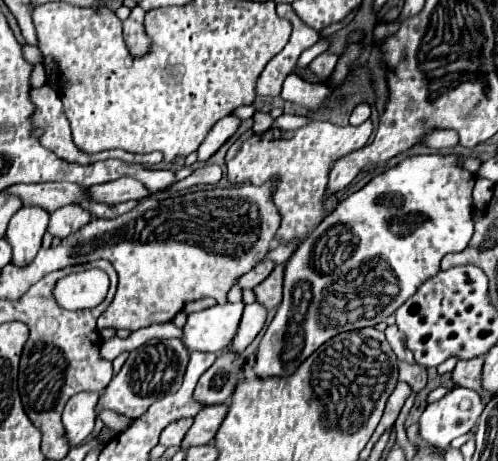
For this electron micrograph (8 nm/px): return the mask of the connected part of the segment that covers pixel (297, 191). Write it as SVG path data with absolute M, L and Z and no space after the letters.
M367 120L361 126L335 126L329 122L309 122L297 130L285 132L285 130L267 130L263 134L253 134L243 140L241 150L227 162L227 176L231 184L251 182L251 184L263 184L273 174L281 176L281 182L275 192L275 206L281 212L281 226L277 230L277 240L293 240L297 236L307 236L323 218L325 210L335 206L335 196L329 198L329 202L323 202L323 194L327 188L329 170L333 164L351 154L357 148L363 148L367 138L373 132L371 120Z

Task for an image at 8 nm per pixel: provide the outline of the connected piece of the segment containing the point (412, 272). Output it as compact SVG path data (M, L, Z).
M411 156L399 166L375 176L359 192L343 200L289 258L285 268L283 302L257 348L253 366L255 376L289 376L329 338L341 332L377 326L387 320L427 278L439 272L439 262L445 254L465 250L473 236L471 180L473 174L459 168L455 156Z

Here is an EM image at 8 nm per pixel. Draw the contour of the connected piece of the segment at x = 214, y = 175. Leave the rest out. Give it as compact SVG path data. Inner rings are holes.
M211 164L211 166L197 168L189 178L175 182L167 190L176 192L188 189L189 186L195 186L195 184L215 184L215 182L219 182L219 178L221 178L221 168L215 166L215 164Z

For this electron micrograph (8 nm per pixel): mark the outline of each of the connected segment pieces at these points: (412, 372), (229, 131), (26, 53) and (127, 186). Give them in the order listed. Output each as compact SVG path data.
M401 362L399 364L399 380L407 382L415 392L419 392L427 384L427 368L423 368L419 364Z
M229 114L229 116L225 116L225 118L221 118L221 120L213 126L213 130L211 130L209 136L205 138L205 142L199 146L199 150L197 150L199 160L201 160L201 162L209 160L209 158L237 132L239 126L241 126L241 120L239 120L235 114Z
M28 44L22 45L23 56L24 58L31 64L43 64L44 56L40 52L40 50L36 47L33 47Z
M119 178L119 180L107 182L107 184L91 186L89 194L97 202L105 202L105 204L113 206L113 204L127 202L127 200L141 200L141 198L149 196L149 190L137 178Z

